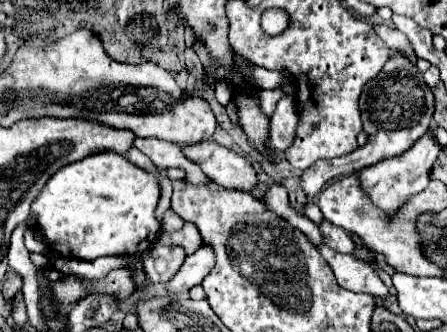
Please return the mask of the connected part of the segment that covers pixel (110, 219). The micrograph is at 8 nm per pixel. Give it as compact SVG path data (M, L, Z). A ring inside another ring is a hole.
M112 151L62 167L32 203L44 239L62 257L84 261L102 255L136 255L154 245L160 221L154 211L160 199L158 179ZM148 239L148 245L140 245Z

